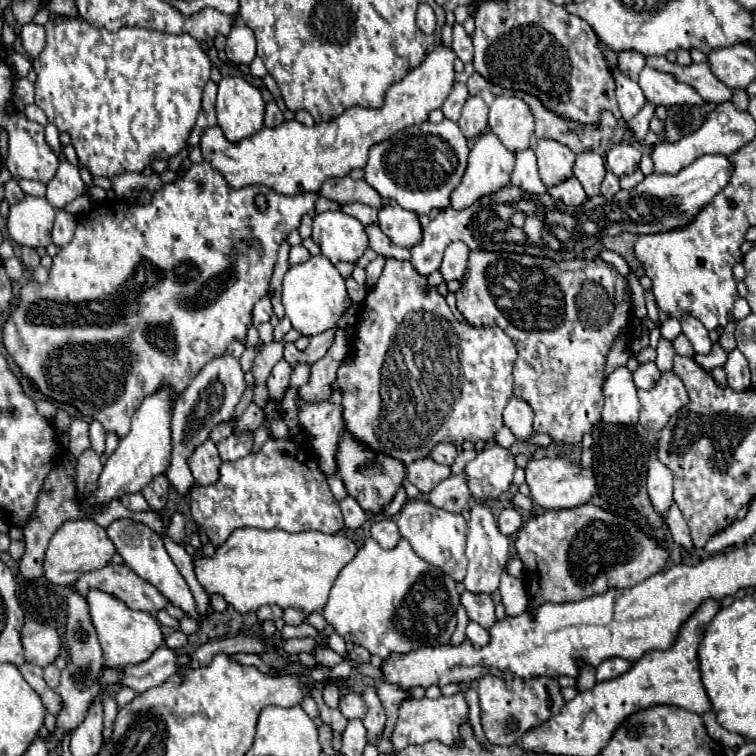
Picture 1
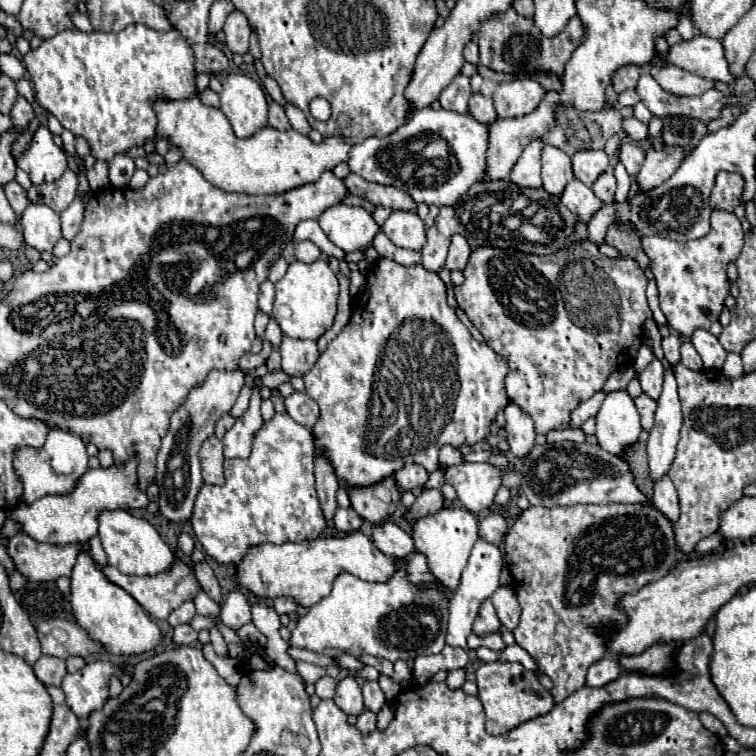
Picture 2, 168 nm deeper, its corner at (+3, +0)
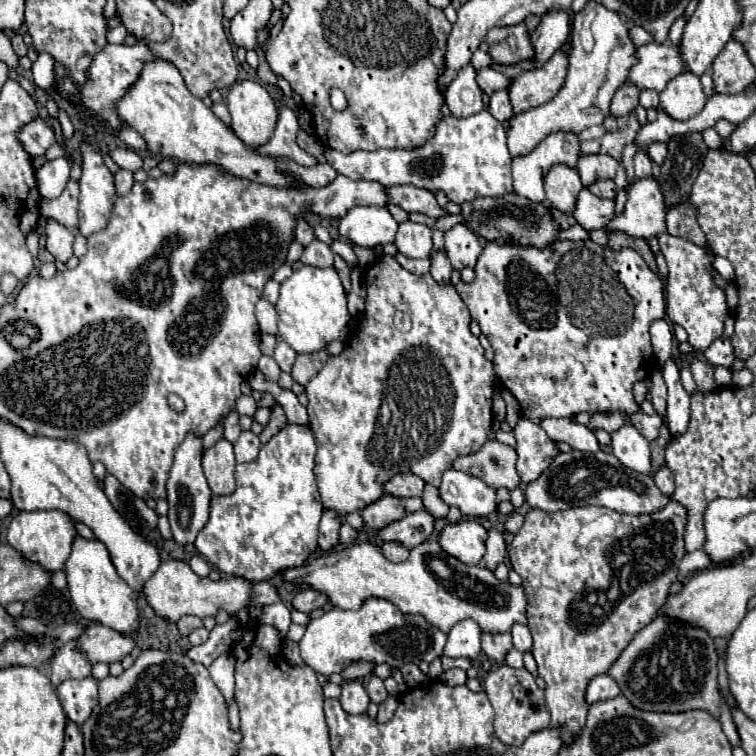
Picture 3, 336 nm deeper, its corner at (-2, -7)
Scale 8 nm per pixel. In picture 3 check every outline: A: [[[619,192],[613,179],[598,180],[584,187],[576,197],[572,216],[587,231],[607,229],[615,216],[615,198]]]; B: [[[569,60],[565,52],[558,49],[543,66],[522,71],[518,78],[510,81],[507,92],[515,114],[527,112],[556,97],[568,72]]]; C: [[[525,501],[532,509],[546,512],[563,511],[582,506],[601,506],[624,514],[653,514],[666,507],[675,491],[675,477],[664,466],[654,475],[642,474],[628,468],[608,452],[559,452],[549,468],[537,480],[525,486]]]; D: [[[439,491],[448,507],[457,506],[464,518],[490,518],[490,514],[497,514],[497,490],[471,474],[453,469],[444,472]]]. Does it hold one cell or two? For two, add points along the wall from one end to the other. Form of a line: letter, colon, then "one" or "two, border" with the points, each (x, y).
A: two, border (587, 189), (600, 197), (614, 200)
B: one
C: two, border (653, 475), (652, 479), (657, 488), (670, 499)
D: one

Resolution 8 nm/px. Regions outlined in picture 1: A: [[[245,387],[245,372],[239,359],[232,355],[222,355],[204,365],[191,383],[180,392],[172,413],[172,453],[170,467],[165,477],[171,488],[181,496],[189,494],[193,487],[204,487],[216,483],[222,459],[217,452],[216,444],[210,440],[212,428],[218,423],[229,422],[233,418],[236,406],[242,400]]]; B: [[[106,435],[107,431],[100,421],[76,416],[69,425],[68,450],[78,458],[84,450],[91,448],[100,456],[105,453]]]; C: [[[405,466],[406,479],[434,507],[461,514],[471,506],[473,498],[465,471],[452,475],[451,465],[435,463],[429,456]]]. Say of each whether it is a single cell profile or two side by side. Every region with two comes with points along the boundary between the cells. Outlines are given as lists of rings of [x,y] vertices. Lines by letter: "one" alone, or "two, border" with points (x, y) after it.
A: two, border (208, 438), (198, 444), (187, 458), (186, 463), (191, 473), (193, 486)
B: two, border (88, 420), (88, 438), (91, 447)
C: two, border (451, 474), (442, 479), (425, 496)

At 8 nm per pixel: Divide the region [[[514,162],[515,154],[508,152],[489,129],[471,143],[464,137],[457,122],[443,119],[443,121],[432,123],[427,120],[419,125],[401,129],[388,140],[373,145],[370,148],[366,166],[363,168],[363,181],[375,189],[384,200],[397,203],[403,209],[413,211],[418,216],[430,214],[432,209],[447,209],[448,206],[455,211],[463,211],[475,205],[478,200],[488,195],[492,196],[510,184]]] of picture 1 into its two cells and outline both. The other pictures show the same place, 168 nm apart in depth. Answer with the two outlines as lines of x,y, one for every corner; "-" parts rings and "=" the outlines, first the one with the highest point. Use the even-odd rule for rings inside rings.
449,119
411,125
370,148
363,181
384,200
397,203
418,216
430,214
432,209
447,209
450,194
461,183
467,167
470,143
457,122
=
488,129
487,132
482,133
475,141
470,143
470,148
467,167
461,183
456,186
456,189
452,191
449,197
449,207
455,209
455,211
468,209
475,205
478,200
488,195
492,196
492,194
510,184
515,154
508,152
494,133

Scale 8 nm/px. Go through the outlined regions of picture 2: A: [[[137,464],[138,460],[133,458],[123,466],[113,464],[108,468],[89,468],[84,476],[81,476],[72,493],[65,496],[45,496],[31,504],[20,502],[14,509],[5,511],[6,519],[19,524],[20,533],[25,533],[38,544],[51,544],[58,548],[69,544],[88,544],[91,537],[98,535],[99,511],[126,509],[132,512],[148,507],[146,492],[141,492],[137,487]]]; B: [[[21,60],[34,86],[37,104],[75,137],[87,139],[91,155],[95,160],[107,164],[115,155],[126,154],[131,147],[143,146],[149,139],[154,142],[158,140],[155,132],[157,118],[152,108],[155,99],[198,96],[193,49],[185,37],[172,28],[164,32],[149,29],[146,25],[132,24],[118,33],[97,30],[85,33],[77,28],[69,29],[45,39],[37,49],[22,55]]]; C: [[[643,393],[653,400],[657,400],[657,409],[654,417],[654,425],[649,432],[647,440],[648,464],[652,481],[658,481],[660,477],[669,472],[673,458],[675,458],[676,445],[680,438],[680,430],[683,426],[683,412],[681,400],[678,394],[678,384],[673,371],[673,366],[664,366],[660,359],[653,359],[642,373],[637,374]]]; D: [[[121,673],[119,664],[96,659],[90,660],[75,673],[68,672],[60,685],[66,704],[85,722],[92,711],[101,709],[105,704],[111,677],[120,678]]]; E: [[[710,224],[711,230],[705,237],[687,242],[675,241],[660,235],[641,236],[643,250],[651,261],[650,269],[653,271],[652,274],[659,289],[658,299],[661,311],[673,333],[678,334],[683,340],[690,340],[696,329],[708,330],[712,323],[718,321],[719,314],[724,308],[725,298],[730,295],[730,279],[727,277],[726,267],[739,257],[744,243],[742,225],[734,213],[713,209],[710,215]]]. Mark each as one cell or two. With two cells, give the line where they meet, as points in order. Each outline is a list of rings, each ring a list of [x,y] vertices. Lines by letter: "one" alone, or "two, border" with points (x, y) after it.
A: one
B: one
C: two, border (665, 367), (663, 369), (661, 391), (657, 400)
D: one
E: one

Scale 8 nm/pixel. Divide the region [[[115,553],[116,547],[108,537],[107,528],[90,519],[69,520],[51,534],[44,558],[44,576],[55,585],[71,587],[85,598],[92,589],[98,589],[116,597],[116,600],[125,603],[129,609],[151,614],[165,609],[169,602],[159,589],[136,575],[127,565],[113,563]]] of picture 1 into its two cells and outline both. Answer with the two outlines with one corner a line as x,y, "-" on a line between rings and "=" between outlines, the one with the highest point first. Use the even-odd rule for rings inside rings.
90,519
69,520
51,534
44,558
44,576
55,585
70,587
82,573
102,569
111,563
115,553
116,547
108,537
107,528
=
113,562
102,569
82,573
70,587
85,598
92,589
98,589
116,597
116,600
125,603
129,609
151,614
159,609
165,609
169,603
155,585
136,575
127,565

